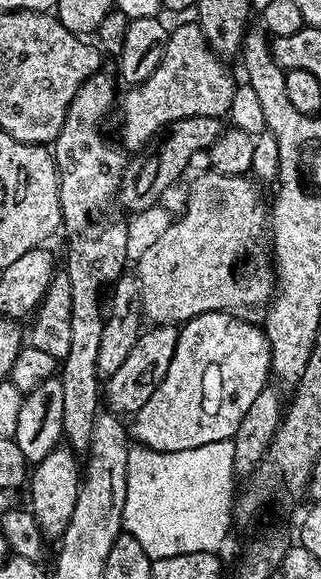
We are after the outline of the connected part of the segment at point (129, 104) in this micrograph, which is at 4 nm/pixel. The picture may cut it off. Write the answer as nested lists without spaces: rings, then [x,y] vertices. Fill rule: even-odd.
[[[191,23],[191,25],[179,25],[167,38],[167,46],[163,52],[163,58],[161,63],[157,67],[157,71],[153,71],[153,75],[149,75],[149,79],[145,79],[145,83],[136,85],[126,90],[127,94],[122,94],[121,97],[121,109],[123,105],[123,141],[121,145],[124,150],[130,151],[130,149],[139,149],[142,145],[147,145],[151,141],[151,136],[160,129],[160,131],[166,130],[174,121],[180,121],[181,119],[189,119],[190,117],[218,117],[222,118],[229,111],[229,103],[233,103],[233,91],[235,90],[237,81],[236,78],[231,78],[231,73],[227,70],[227,65],[222,56],[216,53],[210,45],[207,44],[205,35],[203,34],[202,27],[198,23]]]

